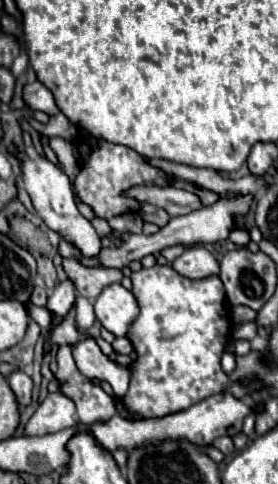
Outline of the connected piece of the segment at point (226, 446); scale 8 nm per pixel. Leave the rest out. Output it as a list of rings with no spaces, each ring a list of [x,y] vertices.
[[[219,436],[219,438],[215,438],[215,440],[211,442],[211,446],[219,448],[227,458],[233,454],[233,440],[231,440],[231,436]]]

